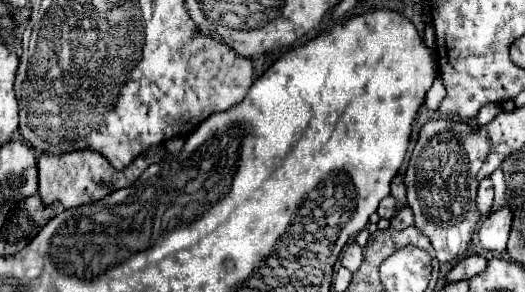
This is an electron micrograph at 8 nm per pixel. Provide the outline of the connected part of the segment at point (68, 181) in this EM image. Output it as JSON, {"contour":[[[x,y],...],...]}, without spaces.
{"contour":[[[74,150],[74,152],[66,152],[66,154],[42,154],[38,158],[38,194],[42,196],[44,204],[52,204],[52,202],[62,202],[64,208],[76,208],[82,204],[90,204],[96,200],[106,198],[108,194],[112,194],[118,188],[126,188],[132,186],[138,176],[152,164],[152,160],[162,160],[164,158],[164,150],[148,150],[144,154],[140,154],[134,164],[126,170],[114,170],[110,166],[110,162],[96,150]]]}

